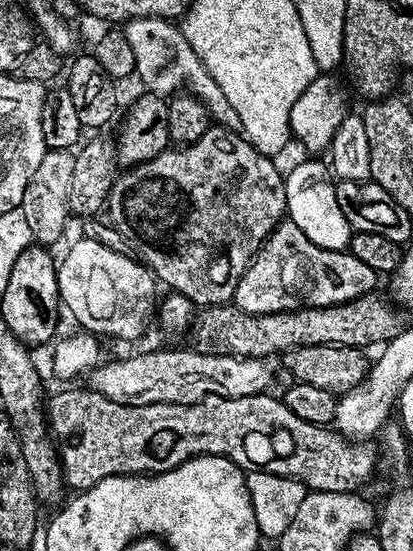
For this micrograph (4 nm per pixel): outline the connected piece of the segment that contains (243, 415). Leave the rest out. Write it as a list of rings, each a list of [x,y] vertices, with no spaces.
[[[83,388],[83,390],[62,390],[54,399],[48,402],[48,426],[56,439],[56,453],[62,464],[62,476],[67,487],[71,486],[71,491],[81,492],[92,488],[100,480],[108,476],[117,474],[136,474],[139,476],[149,476],[151,474],[163,474],[169,470],[175,470],[180,464],[187,462],[189,458],[199,454],[211,454],[212,456],[224,456],[230,458],[243,472],[252,470],[263,470],[300,480],[306,485],[307,491],[313,492],[344,492],[349,494],[359,489],[361,482],[366,482],[374,474],[374,465],[377,464],[378,458],[374,455],[372,447],[368,446],[365,441],[347,440],[334,428],[326,426],[317,426],[308,420],[300,420],[292,408],[288,408],[281,397],[273,398],[273,393],[253,394],[252,396],[240,396],[239,398],[221,398],[220,396],[208,396],[196,404],[144,404],[143,406],[129,406],[120,404],[116,400],[108,400],[99,390]]]

